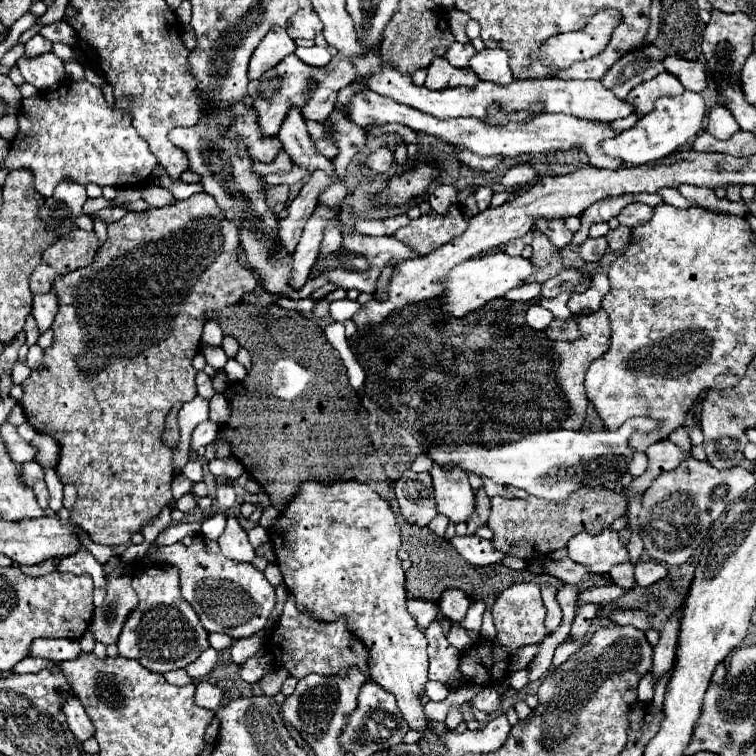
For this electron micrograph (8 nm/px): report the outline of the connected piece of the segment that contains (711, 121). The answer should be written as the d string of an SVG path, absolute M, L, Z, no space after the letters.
M714 107L708 115L708 125L706 125L706 131L710 135L714 135L716 139L730 139L732 133L736 133L740 127L734 119L734 115L726 109L726 107Z

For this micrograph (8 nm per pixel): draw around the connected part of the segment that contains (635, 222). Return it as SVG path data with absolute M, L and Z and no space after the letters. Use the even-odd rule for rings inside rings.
M630 203L630 205L620 213L618 221L620 221L620 225L626 225L626 227L634 229L634 227L646 223L646 221L652 217L652 211L654 211L654 209L648 207L648 205L644 205L644 203Z

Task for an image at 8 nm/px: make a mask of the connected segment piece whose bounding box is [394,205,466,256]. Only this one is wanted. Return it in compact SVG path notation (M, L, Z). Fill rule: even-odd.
M450 207L448 215L422 215L420 219L410 221L408 227L398 229L394 237L408 245L420 255L424 256L431 251L446 245L454 237L460 237L466 231L466 219L460 207Z

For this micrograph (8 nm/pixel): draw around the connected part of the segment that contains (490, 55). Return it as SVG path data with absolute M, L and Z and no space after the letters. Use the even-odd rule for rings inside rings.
M482 49L470 61L468 67L482 79L496 85L508 85L514 75L508 67L508 53L504 49Z

